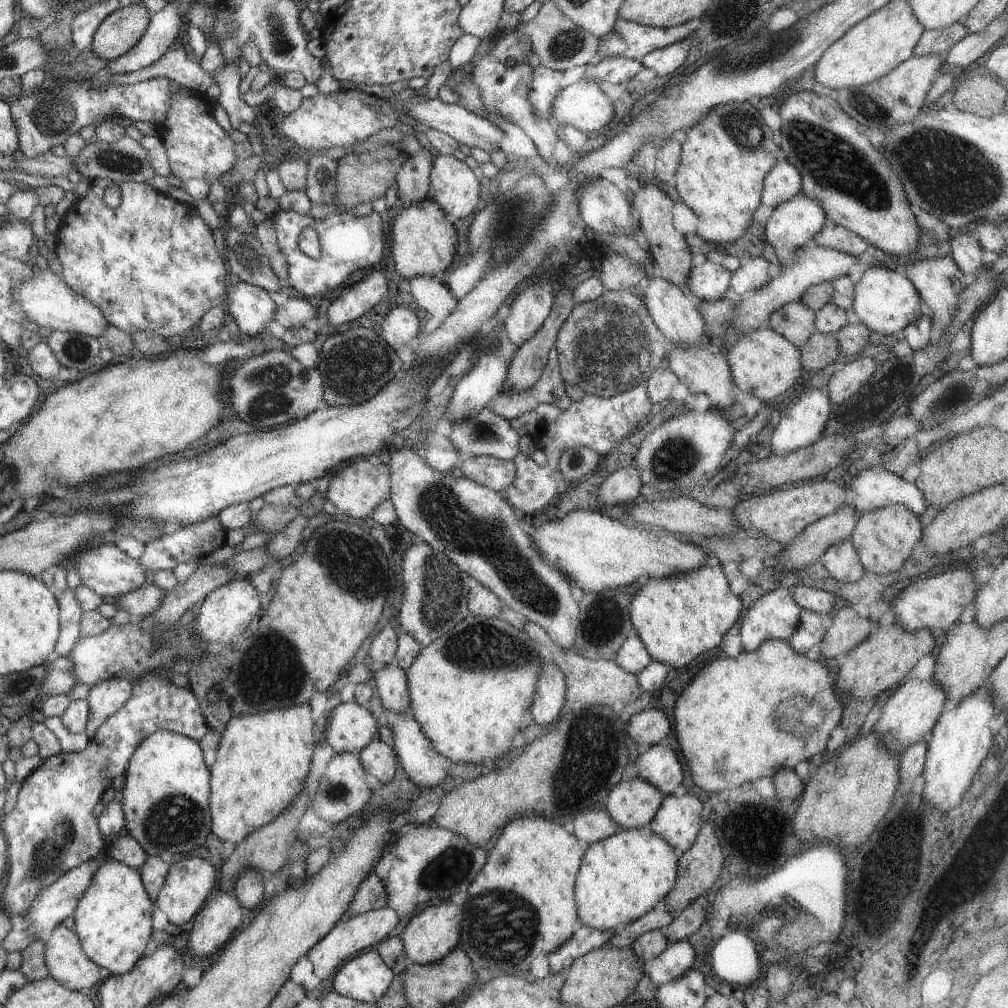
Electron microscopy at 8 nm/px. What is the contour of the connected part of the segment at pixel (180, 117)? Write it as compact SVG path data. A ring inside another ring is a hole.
M169 80L169 110L157 126L157 138L163 144L170 173L181 179L205 178L210 182L228 172L239 161L233 152L234 143L216 124L212 116L214 104L203 92L192 92Z

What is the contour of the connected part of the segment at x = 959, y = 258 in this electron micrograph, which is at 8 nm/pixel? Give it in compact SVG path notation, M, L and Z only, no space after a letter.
M957 233L949 239L951 247L950 259L958 267L962 275L973 274L982 266L982 249L968 233Z

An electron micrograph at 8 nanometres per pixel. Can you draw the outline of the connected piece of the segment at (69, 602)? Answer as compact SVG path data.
M73 589L56 591L58 605L59 633L53 653L57 657L67 656L79 636L82 610L74 596Z

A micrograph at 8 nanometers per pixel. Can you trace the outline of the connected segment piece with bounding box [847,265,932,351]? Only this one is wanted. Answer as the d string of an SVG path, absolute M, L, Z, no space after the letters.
M865 265L863 275L853 286L851 308L847 313L851 320L861 322L872 333L885 336L903 330L903 340L907 342L911 351L915 351L927 346L932 325L930 318L920 314L919 303L918 293L903 274L897 274L887 268Z

